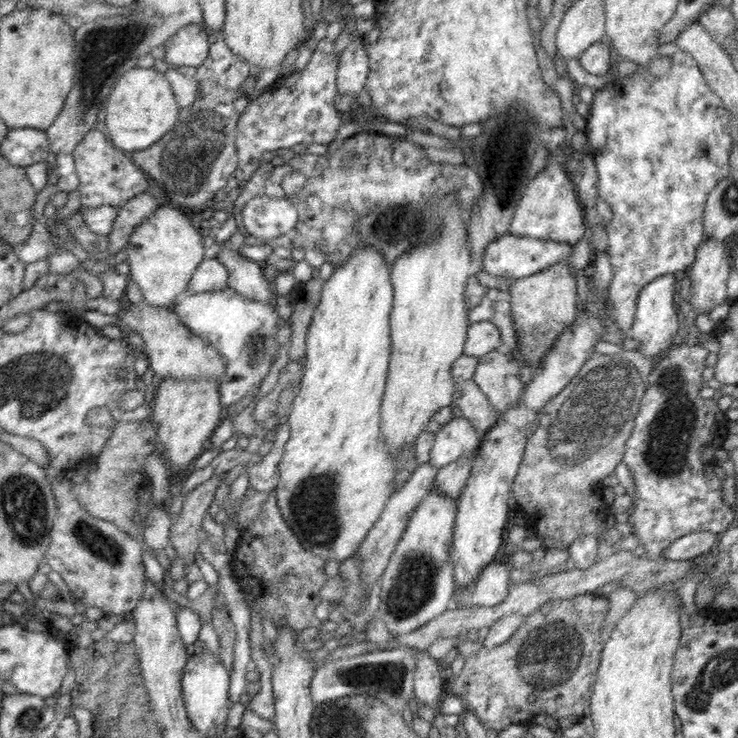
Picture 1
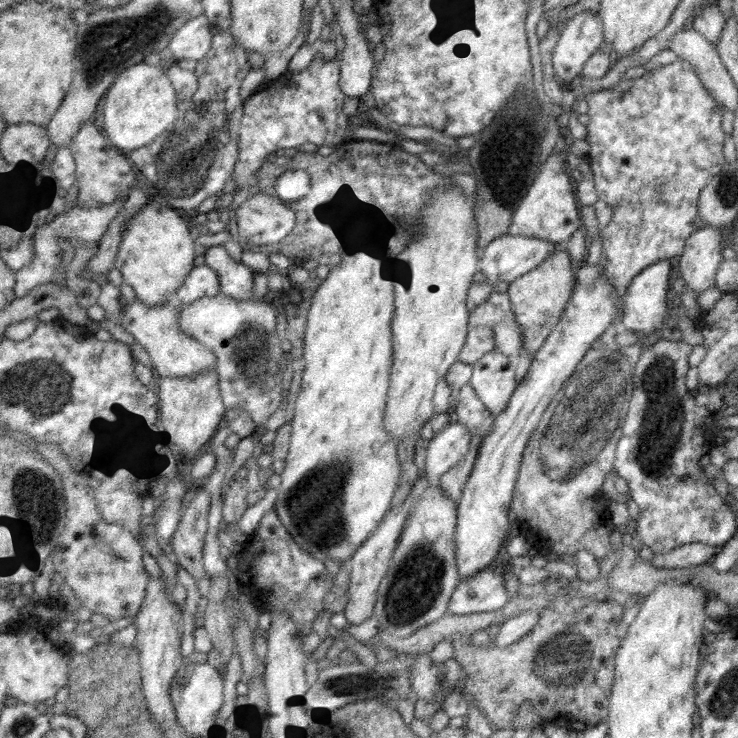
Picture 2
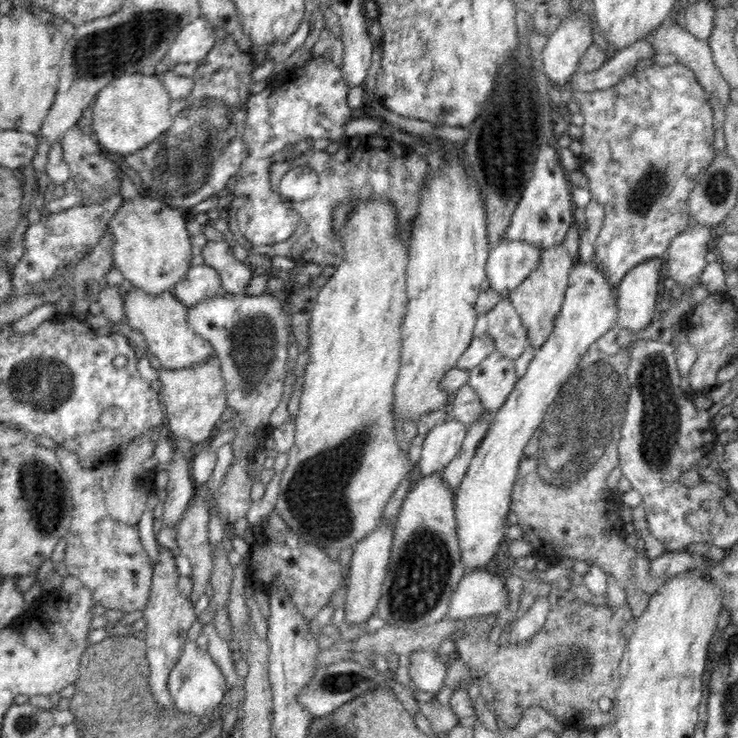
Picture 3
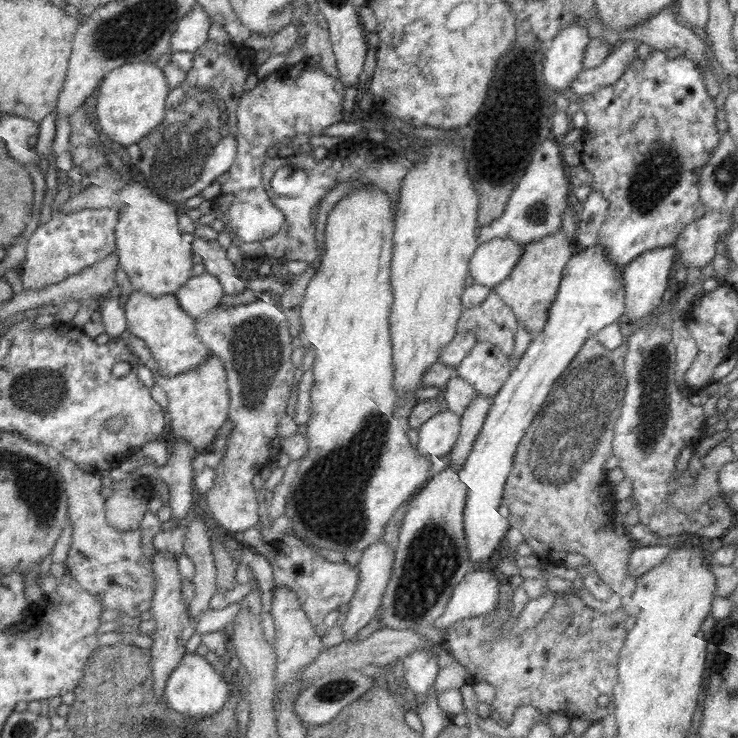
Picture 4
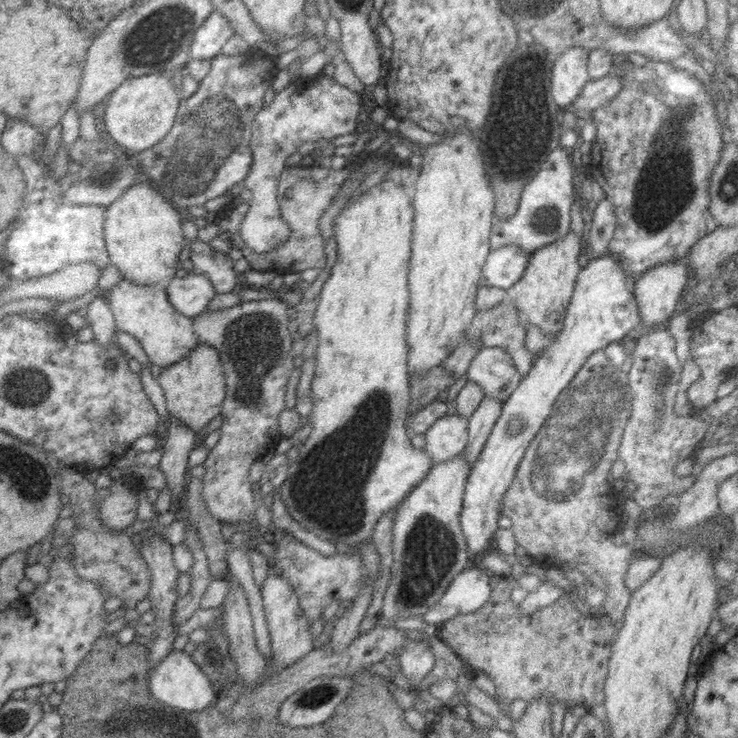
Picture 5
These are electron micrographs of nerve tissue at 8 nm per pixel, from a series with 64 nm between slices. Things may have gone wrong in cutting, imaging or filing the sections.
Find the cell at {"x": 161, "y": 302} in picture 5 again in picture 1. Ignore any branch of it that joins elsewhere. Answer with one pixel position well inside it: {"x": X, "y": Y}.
{"x": 172, "y": 351}

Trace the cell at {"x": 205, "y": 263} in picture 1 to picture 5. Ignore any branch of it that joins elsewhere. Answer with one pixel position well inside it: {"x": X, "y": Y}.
{"x": 189, "y": 295}

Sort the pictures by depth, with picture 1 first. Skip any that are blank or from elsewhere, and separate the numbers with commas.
1, 2, 3, 4, 5

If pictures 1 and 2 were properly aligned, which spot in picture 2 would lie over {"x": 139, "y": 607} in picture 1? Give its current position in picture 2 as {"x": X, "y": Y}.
{"x": 139, "y": 616}

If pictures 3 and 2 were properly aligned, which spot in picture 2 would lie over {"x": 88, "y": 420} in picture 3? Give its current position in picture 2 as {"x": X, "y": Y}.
{"x": 82, "y": 422}

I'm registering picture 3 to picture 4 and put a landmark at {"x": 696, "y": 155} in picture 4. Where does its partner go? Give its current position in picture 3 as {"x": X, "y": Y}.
{"x": 691, "y": 162}

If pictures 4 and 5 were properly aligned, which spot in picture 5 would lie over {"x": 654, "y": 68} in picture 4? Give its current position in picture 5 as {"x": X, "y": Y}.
{"x": 656, "y": 81}

